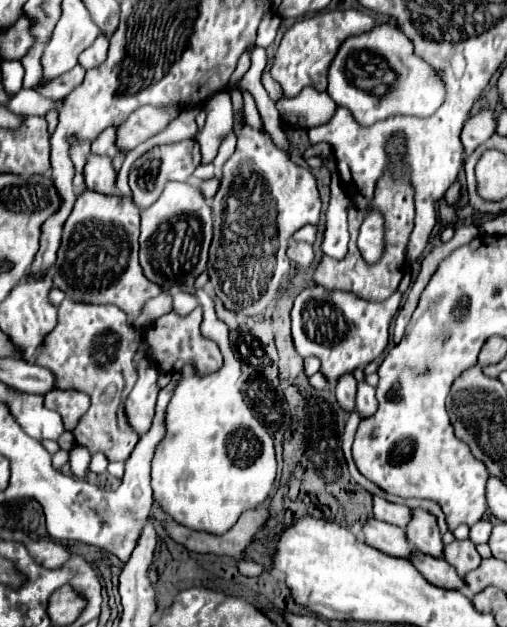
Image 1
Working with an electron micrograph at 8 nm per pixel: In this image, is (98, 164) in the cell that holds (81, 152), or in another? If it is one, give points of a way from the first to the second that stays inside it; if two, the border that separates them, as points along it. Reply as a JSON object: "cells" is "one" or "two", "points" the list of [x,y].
{"cells":"two","points":[[84,175],[85,165],[87,164],[87,161],[89,160],[89,157],[91,156],[92,152]]}

